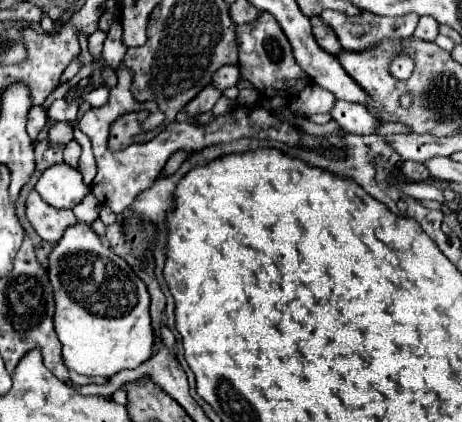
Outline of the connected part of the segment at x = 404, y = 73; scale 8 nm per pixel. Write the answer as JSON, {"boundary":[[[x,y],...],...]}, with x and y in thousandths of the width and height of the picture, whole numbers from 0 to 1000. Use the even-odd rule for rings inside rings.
{"boundary":[[[861,133],[844,152],[844,175],[857,180],[857,185],[866,185],[866,190],[879,190],[887,180],[892,161],[896,161],[896,147],[883,133]]]}

